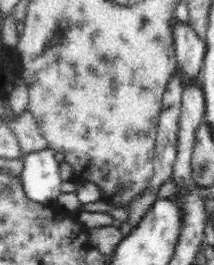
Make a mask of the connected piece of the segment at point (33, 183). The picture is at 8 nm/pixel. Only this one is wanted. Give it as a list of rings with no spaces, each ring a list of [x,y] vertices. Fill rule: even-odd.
[[[50,148],[30,151],[23,155],[22,160],[19,177],[28,199],[36,203],[56,202],[63,181],[54,151]]]

